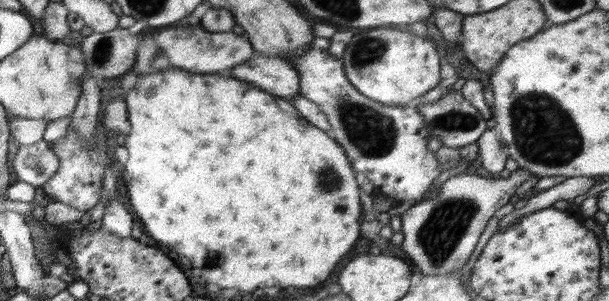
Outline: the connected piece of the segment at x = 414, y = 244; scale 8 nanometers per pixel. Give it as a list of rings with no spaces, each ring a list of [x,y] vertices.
[[[518,168],[511,173],[508,178],[487,179],[477,175],[469,170],[468,172],[450,177],[438,188],[438,195],[430,197],[430,199],[422,199],[416,202],[412,207],[405,211],[401,216],[401,232],[404,234],[404,240],[401,245],[414,263],[419,267],[422,274],[450,274],[452,272],[460,272],[467,263],[470,255],[474,253],[480,235],[484,233],[486,225],[490,218],[494,217],[494,213],[503,205],[510,201],[512,195],[516,193],[516,189],[532,176],[538,177],[528,169]]]

